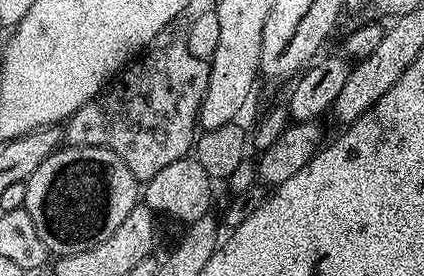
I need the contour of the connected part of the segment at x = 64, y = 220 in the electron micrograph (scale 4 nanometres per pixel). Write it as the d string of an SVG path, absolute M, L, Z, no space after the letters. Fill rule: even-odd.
M65 146L53 152L31 174L27 182L27 198L25 208L35 222L35 230L39 230L39 238L43 238L43 246L54 257L60 258L71 254L83 254L83 250L91 250L99 246L99 242L107 242L119 226L123 226L123 218L131 214L131 210L139 203L139 181L127 170L127 166L111 150L106 148L79 148Z

